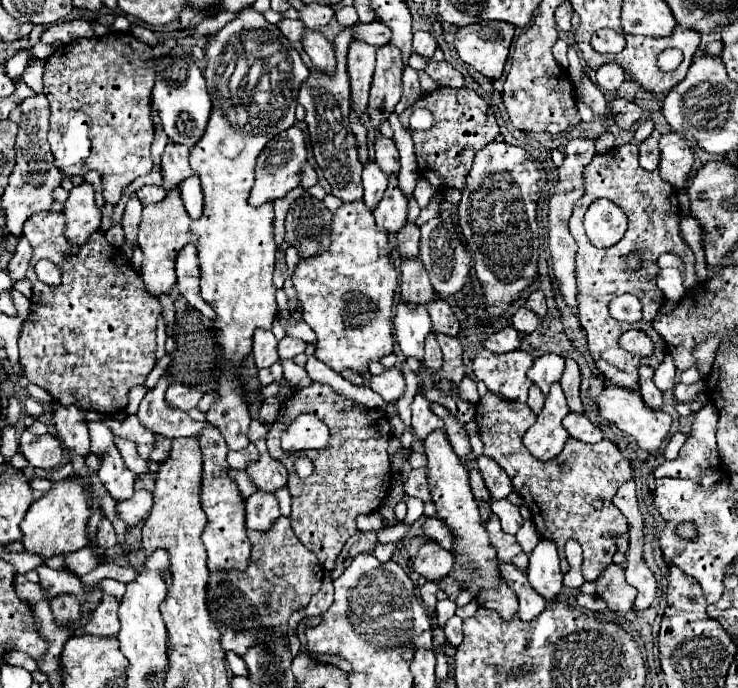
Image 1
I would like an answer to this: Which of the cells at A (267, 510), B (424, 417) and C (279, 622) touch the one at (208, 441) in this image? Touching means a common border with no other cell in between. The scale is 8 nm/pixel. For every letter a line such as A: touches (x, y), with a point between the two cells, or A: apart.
A: touches (244, 514)
B: apart
C: touches (247, 564)

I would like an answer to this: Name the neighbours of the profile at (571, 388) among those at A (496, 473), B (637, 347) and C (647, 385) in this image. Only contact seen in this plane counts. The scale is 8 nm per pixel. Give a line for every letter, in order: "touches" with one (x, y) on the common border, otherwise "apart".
A: apart
B: apart
C: apart

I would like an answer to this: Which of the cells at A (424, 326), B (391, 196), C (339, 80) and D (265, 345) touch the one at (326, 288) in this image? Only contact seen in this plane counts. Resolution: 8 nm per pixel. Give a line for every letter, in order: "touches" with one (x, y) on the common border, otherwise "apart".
A: touches (393, 326)
B: touches (378, 227)
C: touches (353, 201)
D: apart

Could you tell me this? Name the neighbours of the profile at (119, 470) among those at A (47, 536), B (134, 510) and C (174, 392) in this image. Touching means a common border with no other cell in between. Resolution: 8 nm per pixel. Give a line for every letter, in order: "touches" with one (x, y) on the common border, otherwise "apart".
A: apart
B: touches (126, 498)
C: apart

